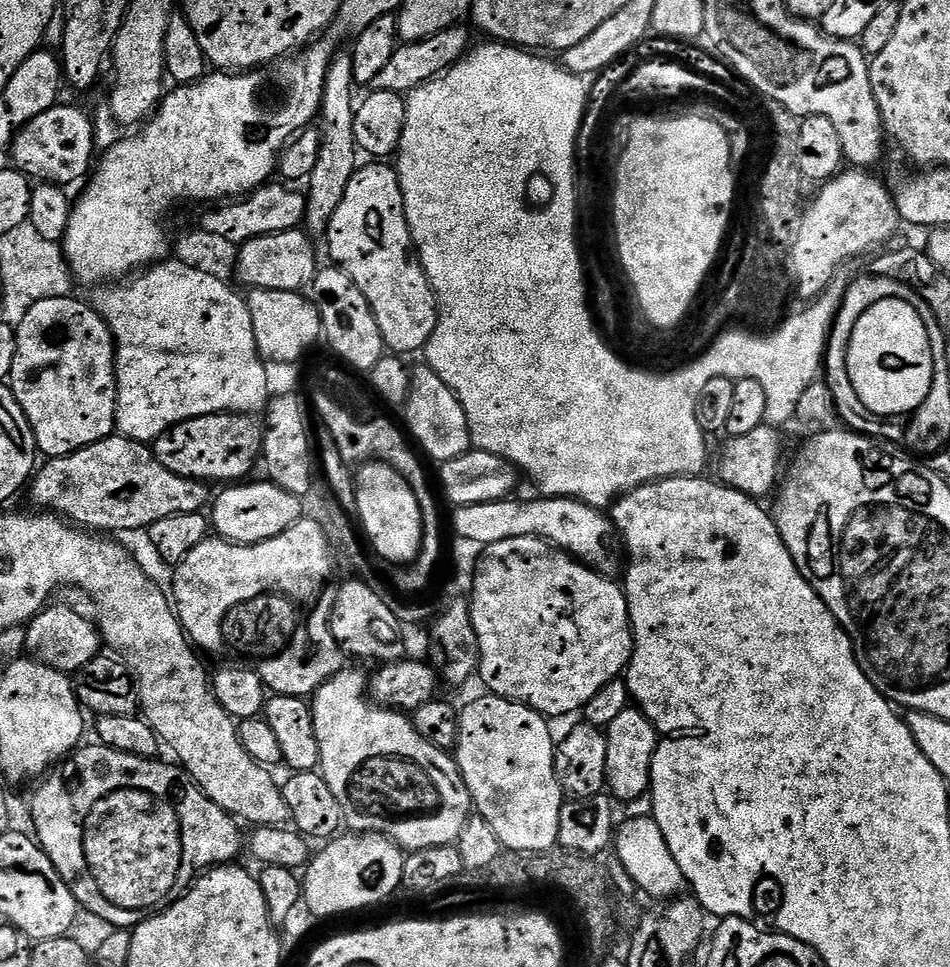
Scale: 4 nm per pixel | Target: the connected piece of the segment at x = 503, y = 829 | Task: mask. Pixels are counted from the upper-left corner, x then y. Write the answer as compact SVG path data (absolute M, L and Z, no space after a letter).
M483 694L469 702L460 712L460 737L454 749L454 759L470 790L473 809L498 834L501 845L508 852L546 853L558 844L558 818L566 793L556 777L556 745L552 744L547 719L514 700Z

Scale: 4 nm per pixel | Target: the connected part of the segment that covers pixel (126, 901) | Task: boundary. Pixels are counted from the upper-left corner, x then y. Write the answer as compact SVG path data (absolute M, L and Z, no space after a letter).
M93 742L89 748L87 746L77 748L63 763L53 767L35 785L37 788L32 792L32 824L36 827L36 832L34 831L35 839L40 847L44 849L44 853L50 858L54 870L58 870L62 882L66 882L66 886L74 894L77 905L83 911L85 908L90 915L97 916L98 919L112 924L108 926L113 929L135 929L136 925L142 923L143 920L150 919L157 912L164 911L165 908L179 900L192 887L198 874L217 866L231 865L235 861L232 859L239 854L240 848L242 852L242 840L240 844L241 825L233 817L229 816L226 810L219 808L198 787L196 781L184 771L183 767L177 766L175 763L172 763L173 765L163 764L161 760L160 758L136 757L134 754L122 753L118 749L107 748L99 742Z

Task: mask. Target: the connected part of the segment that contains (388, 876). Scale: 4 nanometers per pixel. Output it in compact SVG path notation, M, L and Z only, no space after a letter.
M376 832L337 835L327 841L320 853L309 859L302 872L302 900L317 918L340 916L359 908L372 908L392 896L403 885L405 853Z

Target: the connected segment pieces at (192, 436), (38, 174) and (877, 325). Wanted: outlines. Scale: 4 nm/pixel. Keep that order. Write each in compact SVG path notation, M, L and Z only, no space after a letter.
M219 412L217 416L203 416L182 422L166 434L162 434L151 445L152 455L166 470L170 470L179 476L185 476L191 480L202 480L213 482L217 480L220 486L228 486L233 482L244 482L249 479L248 476L255 470L256 464L261 463L264 450L264 429L259 419L253 418L248 414L237 414L235 412Z
M57 106L46 110L16 133L10 155L11 163L33 181L61 186L83 181L93 163L92 120L80 108Z
M886 300L858 316L846 353L850 382L862 405L873 417L904 418L915 413L930 394L932 382L932 343L921 309L906 301Z

